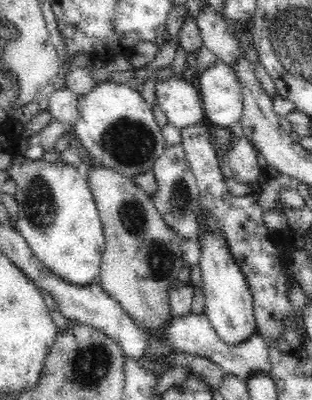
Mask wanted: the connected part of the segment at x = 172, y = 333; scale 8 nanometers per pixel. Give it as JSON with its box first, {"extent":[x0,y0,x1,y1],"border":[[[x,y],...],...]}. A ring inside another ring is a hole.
{"extent":[160,312,272,381],"border":[[[190,312],[186,316],[174,317],[172,324],[164,332],[160,332],[160,335],[163,336],[161,340],[165,340],[169,346],[177,348],[177,352],[199,355],[212,360],[222,368],[224,375],[233,375],[247,381],[248,376],[254,374],[254,372],[262,372],[267,376],[270,376],[270,372],[272,372],[270,351],[268,351],[268,344],[262,335],[254,334],[254,337],[250,338],[245,344],[239,344],[237,347],[227,347],[214,332],[214,327],[206,318],[205,313]]]}

